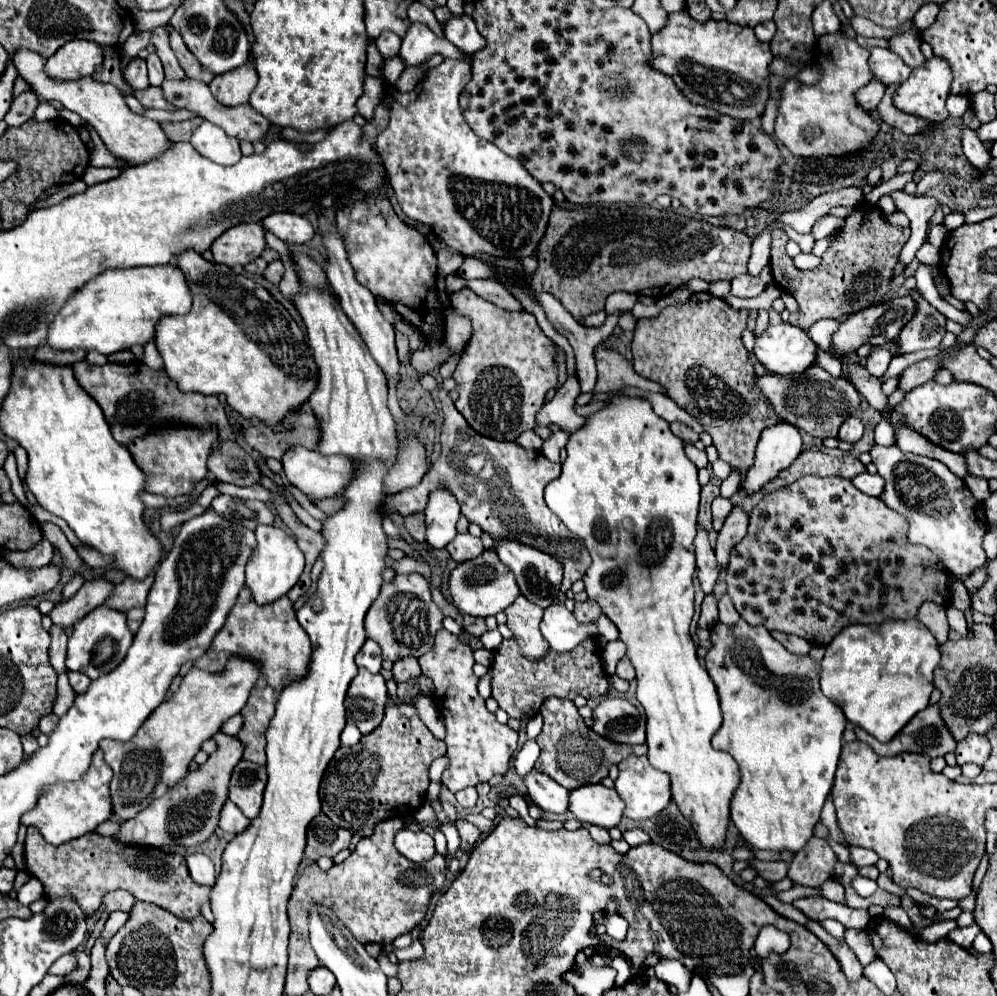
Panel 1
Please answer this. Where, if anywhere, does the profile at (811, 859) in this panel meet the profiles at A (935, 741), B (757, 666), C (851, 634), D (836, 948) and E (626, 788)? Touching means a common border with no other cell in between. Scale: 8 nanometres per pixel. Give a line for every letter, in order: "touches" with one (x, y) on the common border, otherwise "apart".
A: apart
B: touches (804, 845)
C: apart
D: apart
E: apart

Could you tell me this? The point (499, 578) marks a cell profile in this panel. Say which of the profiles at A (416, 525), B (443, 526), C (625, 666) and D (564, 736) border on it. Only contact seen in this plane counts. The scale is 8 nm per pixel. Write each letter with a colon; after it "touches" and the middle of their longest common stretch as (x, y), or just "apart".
A: apart
B: apart
C: apart
D: apart

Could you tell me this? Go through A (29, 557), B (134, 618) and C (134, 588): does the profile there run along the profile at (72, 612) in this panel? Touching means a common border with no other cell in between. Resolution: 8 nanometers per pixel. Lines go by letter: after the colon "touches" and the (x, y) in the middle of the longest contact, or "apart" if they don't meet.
A: apart
B: apart
C: touches (108, 595)

